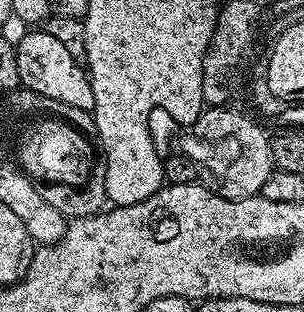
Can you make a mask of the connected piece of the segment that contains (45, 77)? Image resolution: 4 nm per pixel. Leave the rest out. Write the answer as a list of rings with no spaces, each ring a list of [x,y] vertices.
[[[43,29],[27,30],[26,36],[16,46],[18,82],[27,87],[39,100],[60,101],[64,105],[76,105],[76,109],[93,112],[94,94],[90,76],[85,68],[76,63],[67,48]]]

